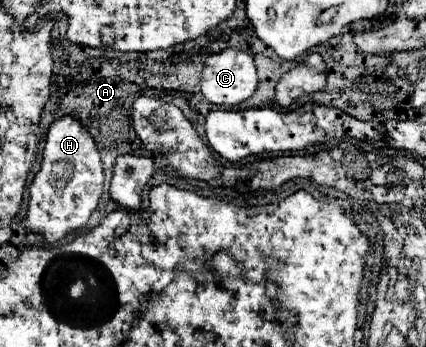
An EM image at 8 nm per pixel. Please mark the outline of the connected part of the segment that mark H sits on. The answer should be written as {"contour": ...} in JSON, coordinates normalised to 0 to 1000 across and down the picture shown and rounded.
{"contour":[[[150,334],[122,352],[103,427],[99,484],[70,536],[66,622],[56,657],[99,674],[113,697],[150,686],[164,663],[197,657],[239,565],[244,490],[235,438],[207,380],[178,340]]]}

